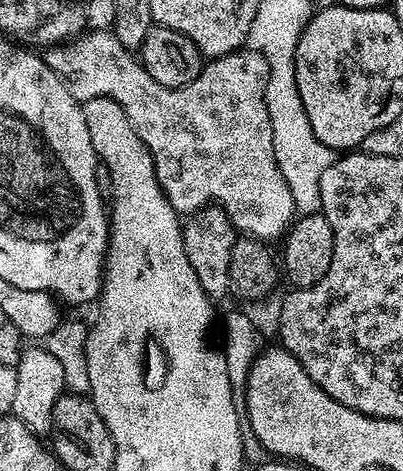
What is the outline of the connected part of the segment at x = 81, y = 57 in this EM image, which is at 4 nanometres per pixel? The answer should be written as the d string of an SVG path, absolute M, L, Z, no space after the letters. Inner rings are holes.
M111 30L85 32L82 36L77 36L73 40L48 47L42 53L42 57L43 61L60 76L63 83L66 84L69 94L73 94L75 100L82 102L84 100L92 100L98 96L108 96L110 100L116 100L121 106L121 110L125 110L125 114L129 118L137 138L141 138L141 142L147 147L151 155L159 188L163 191L165 198L173 206L175 212L190 214L200 212L202 208L208 206L222 208L224 214L231 220L231 225L235 228L236 233L262 242L270 242L269 240L275 239L275 241L278 241L286 233L287 229L291 227L297 213L293 202L293 194L289 194L289 182L285 182L285 174L281 174L281 166L277 166L277 158L273 154L273 126L269 118L269 106L265 102L265 86L269 82L269 65L260 52L240 50L231 52L228 56L216 56L208 59L204 63L201 74L197 78L193 78L193 82L189 82L185 86L177 86L176 88L166 88L157 82L153 82L153 78L149 78L149 74L143 68L142 63L136 59L131 50L118 41L118 38Z

